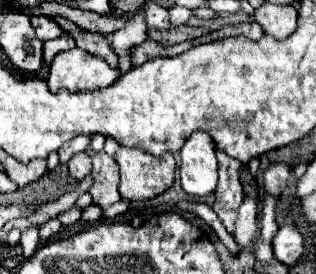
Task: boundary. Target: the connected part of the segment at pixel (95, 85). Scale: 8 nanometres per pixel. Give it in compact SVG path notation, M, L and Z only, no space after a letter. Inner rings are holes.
M74 47L54 57L48 75L48 89L52 93L58 89L94 91L112 85L118 75L120 71L112 69L104 59L96 59L88 51Z

